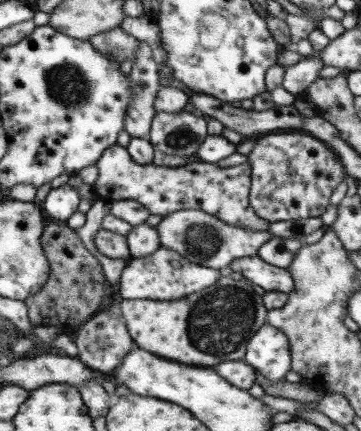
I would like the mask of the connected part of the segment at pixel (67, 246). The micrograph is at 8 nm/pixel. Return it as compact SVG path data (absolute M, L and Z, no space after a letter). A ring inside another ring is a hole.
M47 220L39 242L48 262L48 279L38 292L23 300L27 317L34 325L50 325L70 332L92 316L104 298L105 277L100 262L68 226L58 226Z

